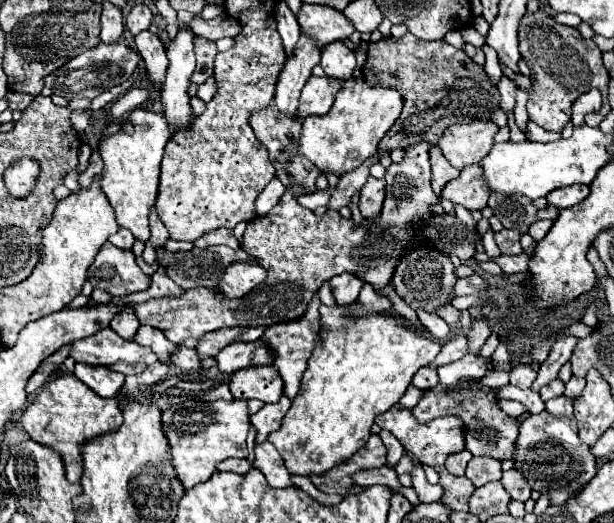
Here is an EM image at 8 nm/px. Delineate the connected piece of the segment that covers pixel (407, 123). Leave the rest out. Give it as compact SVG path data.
M406 33L400 39L386 37L368 45L368 59L362 75L370 85L396 87L402 93L404 109L392 129L384 135L380 149L404 149L426 141L436 143L444 129L454 123L470 123L474 119L490 121L492 111L500 105L500 93L486 79L484 67L478 67L466 53L446 41L420 41Z

